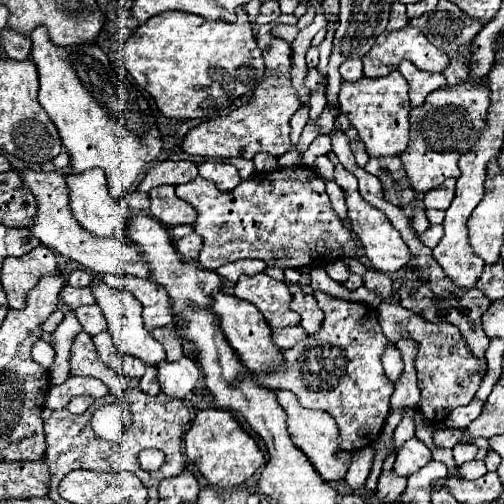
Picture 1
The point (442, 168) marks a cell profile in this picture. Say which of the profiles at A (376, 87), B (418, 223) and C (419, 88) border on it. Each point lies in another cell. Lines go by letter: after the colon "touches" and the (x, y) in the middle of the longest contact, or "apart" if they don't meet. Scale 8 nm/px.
A: touches (409, 133)
B: apart
C: touches (427, 96)

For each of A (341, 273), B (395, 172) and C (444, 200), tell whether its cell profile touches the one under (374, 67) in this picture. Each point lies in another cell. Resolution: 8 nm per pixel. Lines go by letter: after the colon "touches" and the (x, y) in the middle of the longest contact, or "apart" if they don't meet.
A: apart
B: apart
C: apart

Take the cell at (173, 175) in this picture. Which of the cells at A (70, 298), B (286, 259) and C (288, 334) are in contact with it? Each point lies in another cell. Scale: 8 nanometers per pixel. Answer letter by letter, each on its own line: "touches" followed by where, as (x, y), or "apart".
A: apart
B: touches (187, 181)
C: apart

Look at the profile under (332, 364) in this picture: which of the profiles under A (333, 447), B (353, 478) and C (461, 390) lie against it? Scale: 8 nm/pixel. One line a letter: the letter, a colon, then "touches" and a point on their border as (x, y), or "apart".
A: touches (318, 410)
B: touches (362, 448)
C: touches (380, 325)

